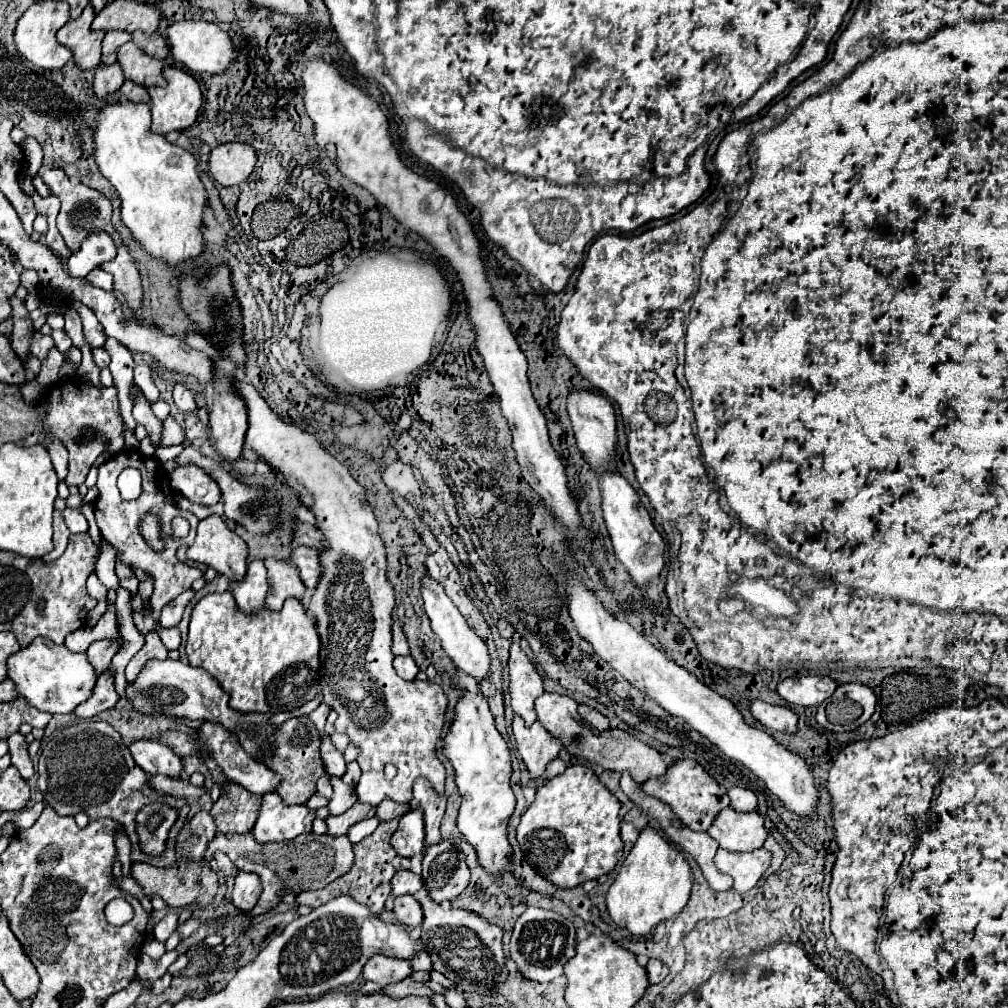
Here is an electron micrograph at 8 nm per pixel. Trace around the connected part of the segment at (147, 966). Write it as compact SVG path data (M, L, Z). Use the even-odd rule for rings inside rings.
M178 950L166 952L158 962L154 962L154 960L150 960L146 954L142 954L142 956L138 958L138 976L140 976L142 980L154 982L156 978L160 978L160 976L166 974L166 968L168 968L176 958L178 958Z

